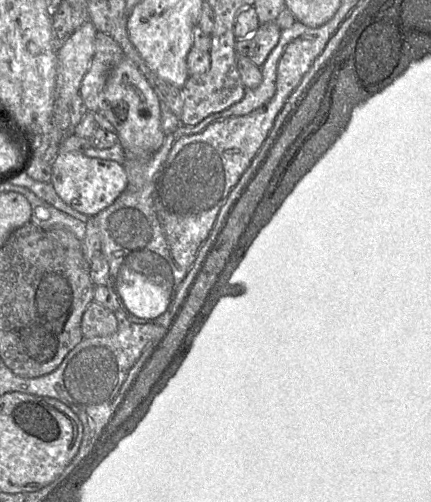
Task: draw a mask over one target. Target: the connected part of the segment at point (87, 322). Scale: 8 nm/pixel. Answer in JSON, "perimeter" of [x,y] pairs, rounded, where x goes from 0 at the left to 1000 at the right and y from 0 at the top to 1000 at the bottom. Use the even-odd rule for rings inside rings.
{"perimeter":[[[223,600],[211,602],[193,624],[188,659],[193,673],[246,671],[274,651],[265,624]]]}

